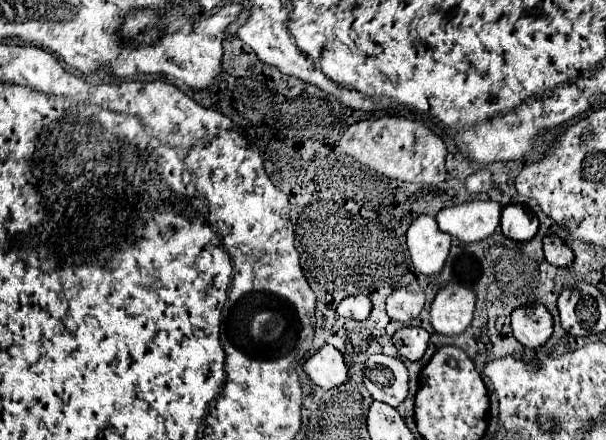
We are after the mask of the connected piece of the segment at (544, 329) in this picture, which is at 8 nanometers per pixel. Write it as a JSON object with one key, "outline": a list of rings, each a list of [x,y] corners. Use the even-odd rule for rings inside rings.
{"outline":[[[543,303],[531,307],[515,307],[511,313],[513,335],[525,347],[541,347],[553,333],[553,317]]]}

